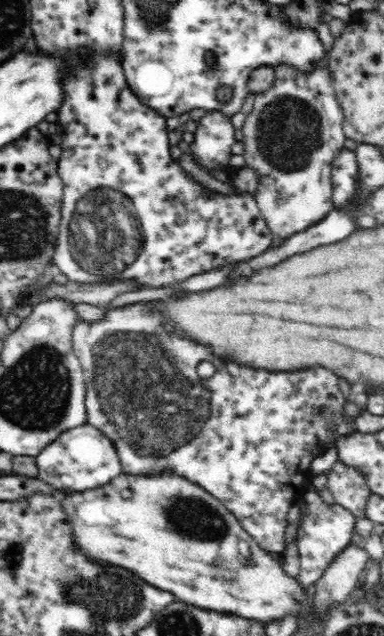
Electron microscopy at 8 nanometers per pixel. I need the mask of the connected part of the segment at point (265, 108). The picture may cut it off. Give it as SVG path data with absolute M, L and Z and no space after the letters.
M322 58L315 64L315 68L311 72L300 72L298 68L294 66L289 66L288 64L279 64L275 66L275 82L269 91L261 92L254 96L254 106L251 113L247 116L245 123L243 124L243 144L244 152L242 157L244 158L244 164L253 169L257 173L257 179L259 186L256 188L256 191L253 193L254 199L256 200L257 206L259 207L261 216L264 218L264 221L269 225L270 232L272 234L277 234L281 239L289 239L289 236L303 232L307 230L309 226L317 224L319 220L323 220L334 206L331 201L332 198L332 170L334 166L334 158L338 156L339 152L344 149L344 143L346 140L346 135L342 130L344 124L344 112L339 105L338 98L335 94L335 89L333 86L333 79L331 78L330 70L328 65L323 65Z

